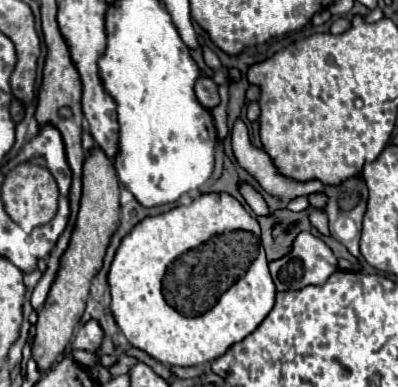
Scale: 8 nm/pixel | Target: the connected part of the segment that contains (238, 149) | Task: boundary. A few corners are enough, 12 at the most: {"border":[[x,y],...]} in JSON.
{"border":[[243,120],[231,144],[239,166],[265,192],[291,200],[327,192],[319,180],[297,182],[279,174],[269,154],[251,144]]}

